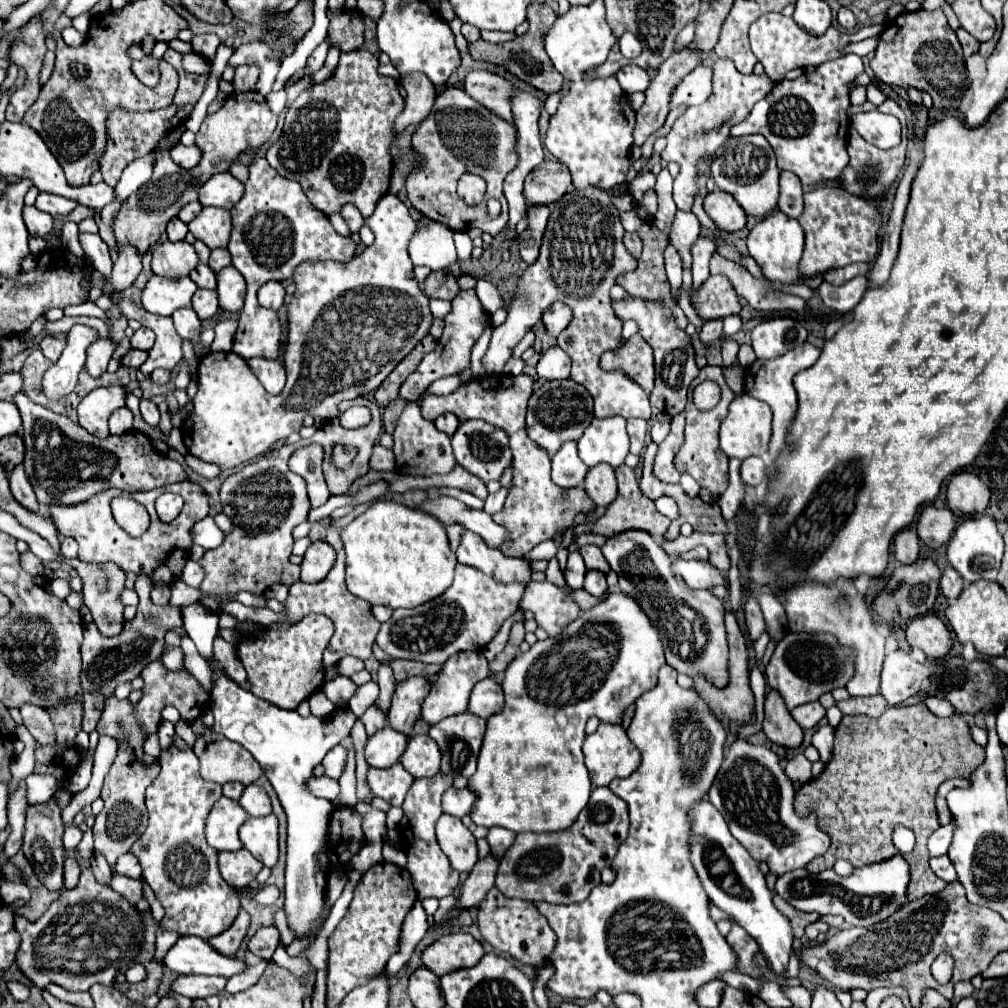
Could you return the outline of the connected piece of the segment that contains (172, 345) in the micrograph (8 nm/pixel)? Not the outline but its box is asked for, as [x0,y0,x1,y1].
[109,293,183,375]

